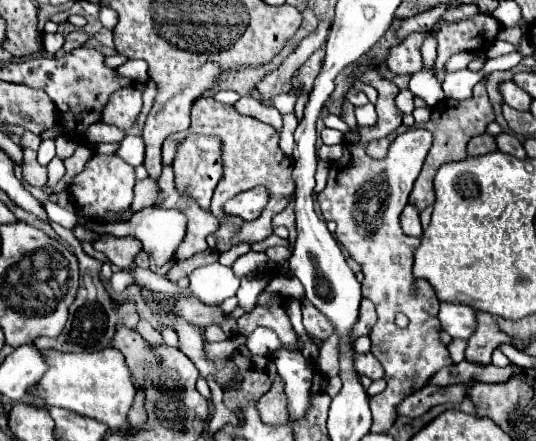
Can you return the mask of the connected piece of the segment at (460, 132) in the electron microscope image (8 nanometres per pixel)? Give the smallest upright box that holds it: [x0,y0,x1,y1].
[410,82,494,210]

